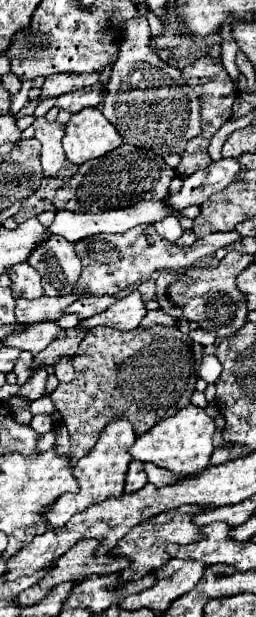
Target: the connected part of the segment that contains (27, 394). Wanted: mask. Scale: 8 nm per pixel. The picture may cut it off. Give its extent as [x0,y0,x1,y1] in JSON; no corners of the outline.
[16,371,48,403]

